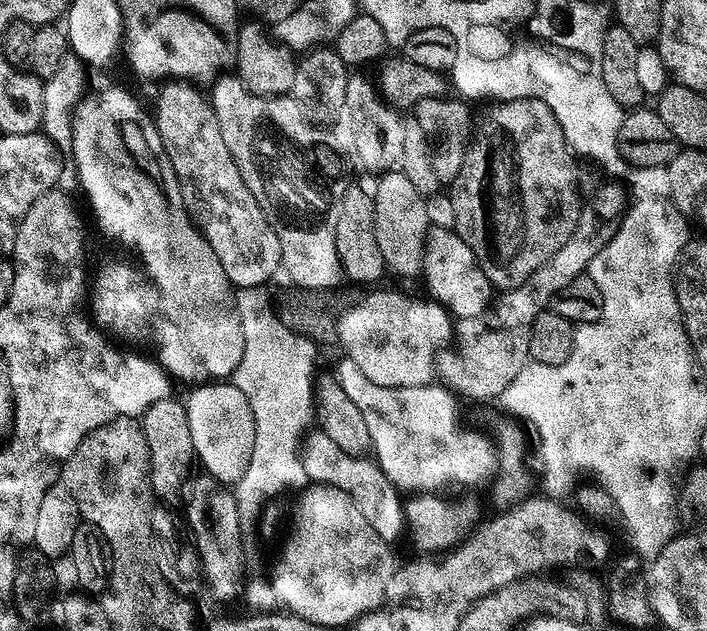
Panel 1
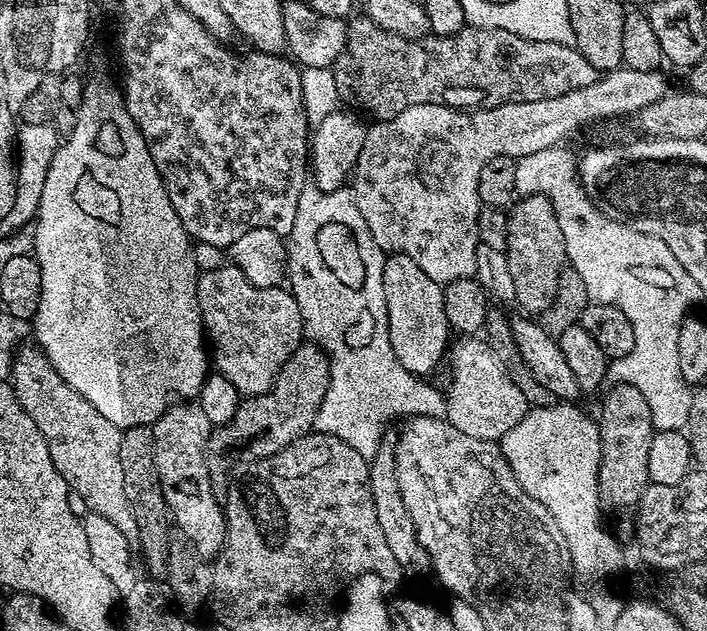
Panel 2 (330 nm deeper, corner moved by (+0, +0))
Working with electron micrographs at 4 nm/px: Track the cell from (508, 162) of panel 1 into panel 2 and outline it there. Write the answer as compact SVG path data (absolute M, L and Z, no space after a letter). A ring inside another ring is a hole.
M526 196L511 205L506 216L507 226L503 247L510 266L510 278L514 278L515 303L528 311L525 313L539 314L554 302L560 277L566 268L564 239L556 215L545 197Z

